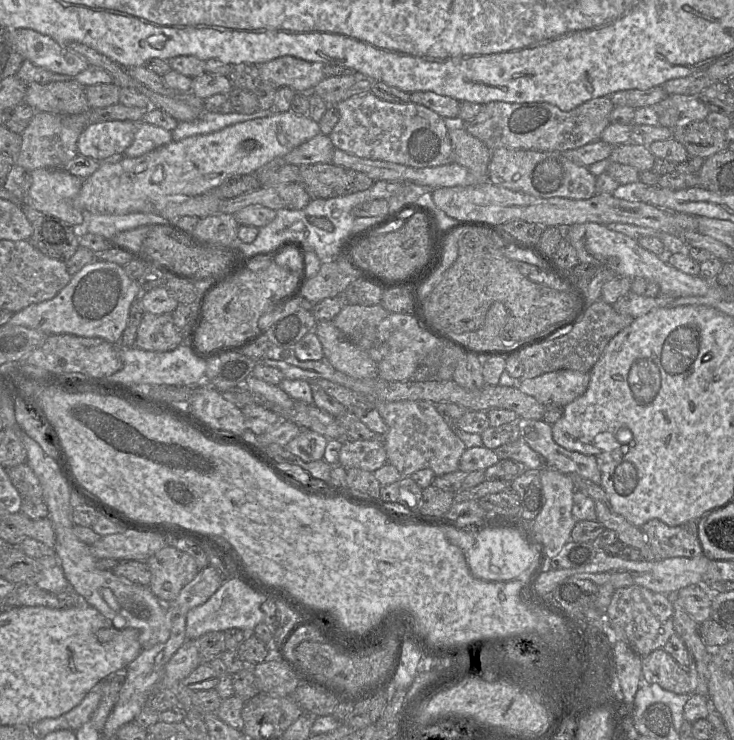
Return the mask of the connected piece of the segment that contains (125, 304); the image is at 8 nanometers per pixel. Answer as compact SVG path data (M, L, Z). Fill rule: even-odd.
M95 259L73 275L54 298L14 313L8 324L36 329L46 335L101 338L118 345L128 324L130 307L142 293L137 281L128 277L123 266Z

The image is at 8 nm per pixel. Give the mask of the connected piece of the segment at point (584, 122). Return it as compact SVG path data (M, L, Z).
M609 96L589 100L569 111L546 102L493 101L483 105L473 119L465 121L464 129L483 142L490 151L497 148L567 151L600 139L603 130L610 124L614 107Z

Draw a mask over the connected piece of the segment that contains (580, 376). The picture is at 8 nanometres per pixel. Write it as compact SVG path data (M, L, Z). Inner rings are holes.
M558 370L533 379L519 380L516 386L546 407L565 407L586 392L589 382L589 373Z

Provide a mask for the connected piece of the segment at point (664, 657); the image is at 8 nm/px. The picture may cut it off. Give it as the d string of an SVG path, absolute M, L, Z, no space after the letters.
M663 648L642 657L642 683L656 683L676 694L694 694L688 670L680 666Z

